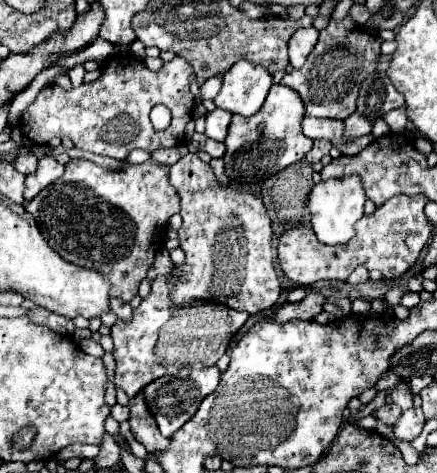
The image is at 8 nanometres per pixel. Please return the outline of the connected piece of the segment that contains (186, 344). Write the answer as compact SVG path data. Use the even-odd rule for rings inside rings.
M157 277L149 297L145 297L141 305L133 309L131 319L117 319L117 323L111 327L111 337L115 341L113 357L117 361L113 377L115 389L143 389L165 373L177 373L183 367L215 365L227 351L233 335L249 317L247 313L239 313L217 303L193 303L175 309L169 301L169 287L171 281L167 277Z

